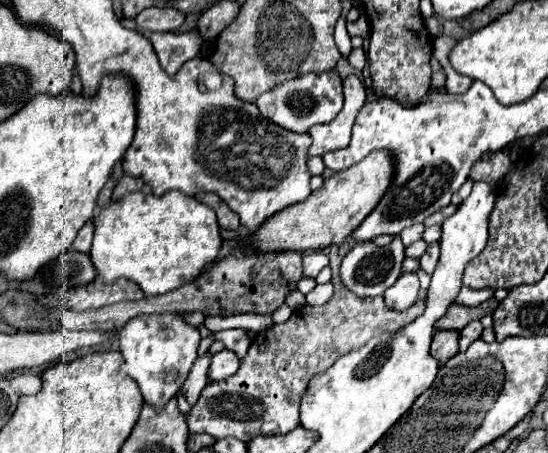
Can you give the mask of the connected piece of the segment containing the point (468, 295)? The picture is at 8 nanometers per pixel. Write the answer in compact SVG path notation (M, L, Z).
M462 287L462 289L460 289L460 295L454 299L454 303L472 307L472 305L480 305L480 303L484 303L484 301L486 301L486 299L490 299L490 297L492 297L492 291L488 291L488 289L476 291L476 289Z

